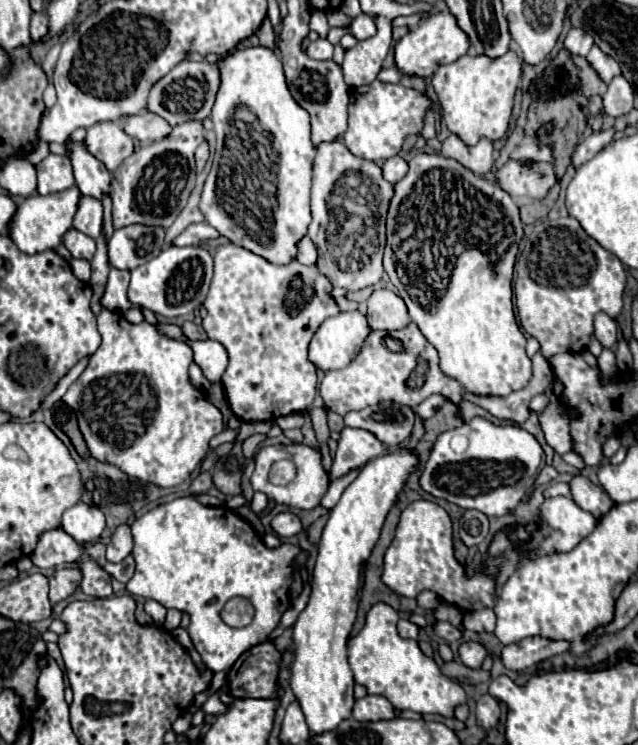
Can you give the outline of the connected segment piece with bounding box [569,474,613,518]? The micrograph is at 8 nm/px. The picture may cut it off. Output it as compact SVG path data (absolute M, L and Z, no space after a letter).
M577 474L571 478L569 482L571 488L571 496L573 500L587 512L591 512L595 518L601 518L603 514L607 514L613 506L613 500L603 492L601 486L593 484L589 478Z

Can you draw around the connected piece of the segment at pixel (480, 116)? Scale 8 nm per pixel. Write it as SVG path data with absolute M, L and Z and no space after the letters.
M507 52L499 60L487 60L487 56L461 56L449 66L441 66L433 74L433 88L439 98L439 104L443 108L443 122L447 124L449 132L459 136L467 146L475 146L481 138L487 138L491 142L499 140L505 136L509 128L509 118L511 118L511 108L513 108L513 96L519 86L521 78L521 62L515 52Z

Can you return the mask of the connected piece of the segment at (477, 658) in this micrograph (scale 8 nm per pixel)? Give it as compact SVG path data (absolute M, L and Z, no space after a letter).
M463 642L459 646L459 658L469 668L481 668L481 662L485 656L487 656L487 650L479 642Z

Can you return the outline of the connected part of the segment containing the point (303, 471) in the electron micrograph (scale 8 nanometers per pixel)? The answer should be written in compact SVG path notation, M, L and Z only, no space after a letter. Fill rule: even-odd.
M287 444L287 446L267 446L267 448L261 448L257 452L255 472L251 476L251 484L253 484L253 490L259 490L259 492L267 494L269 498L273 498L279 504L287 504L291 508L311 510L319 504L319 500L327 492L329 478L327 478L327 472L323 470L323 466L321 466L321 454L317 450L313 450L305 444ZM277 460L291 460L297 466L297 476L295 476L293 482L289 482L285 486L275 486L275 484L269 482L269 470L271 470L273 462L277 462Z

